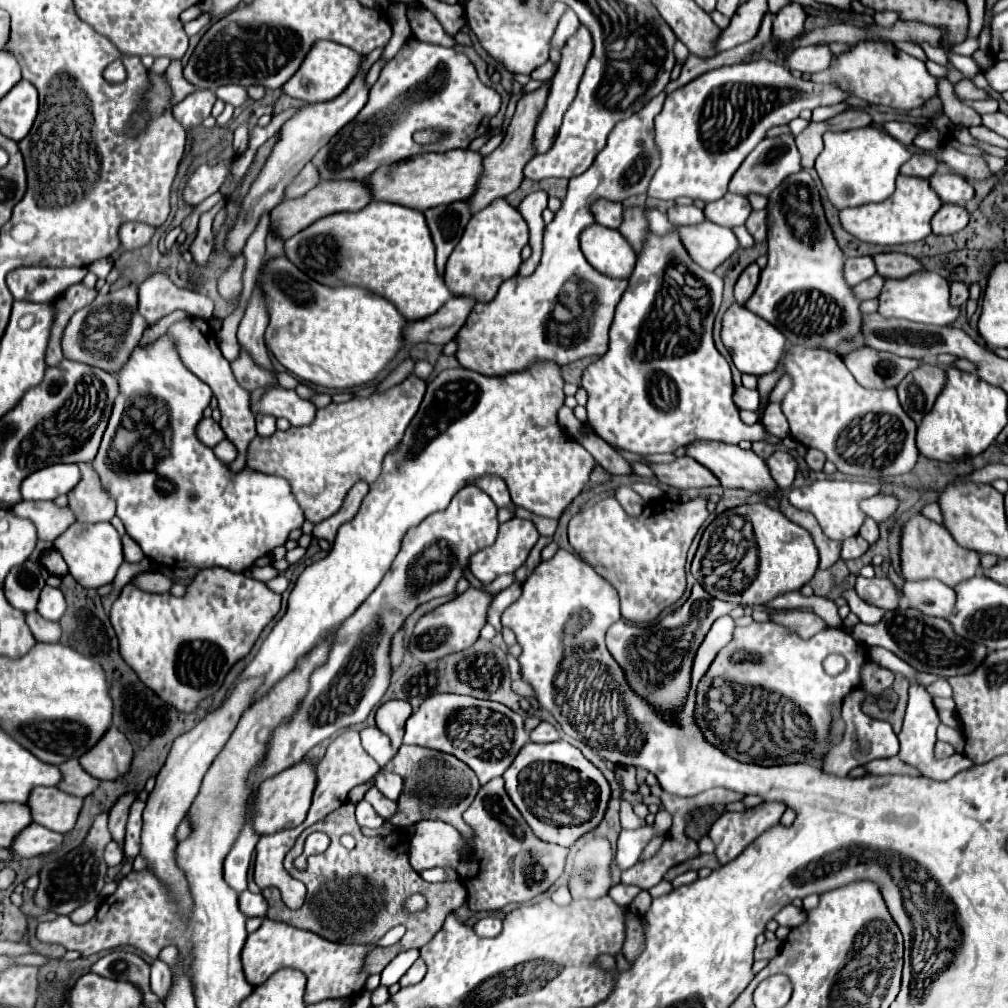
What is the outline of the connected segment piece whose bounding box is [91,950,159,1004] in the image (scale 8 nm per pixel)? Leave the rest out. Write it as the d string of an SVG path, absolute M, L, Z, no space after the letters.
M113 950L95 962L91 966L91 972L111 978L111 980L131 982L135 988L139 988L139 992L143 996L143 1004L159 1002L159 996L153 996L151 988L149 988L149 964L143 958L139 958L137 954Z

